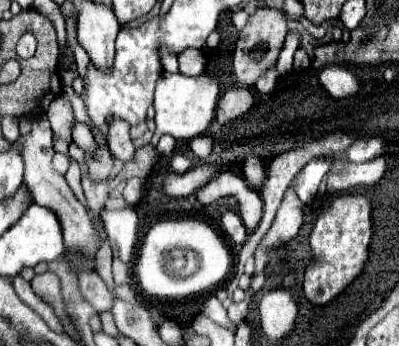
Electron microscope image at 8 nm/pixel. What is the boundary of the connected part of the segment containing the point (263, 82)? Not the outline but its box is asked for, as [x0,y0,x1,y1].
[256,64,278,92]

